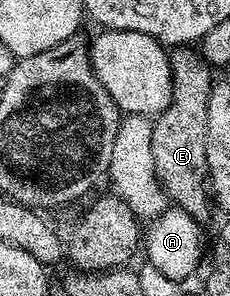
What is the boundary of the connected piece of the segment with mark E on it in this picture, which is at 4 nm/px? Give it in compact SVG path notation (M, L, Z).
M177 45L169 52L172 64L172 98L170 103L155 114L152 121L154 167L160 188L175 208L184 209L194 218L204 219L210 209L210 190L206 184L206 111L214 84L213 66L204 62L199 48Z

